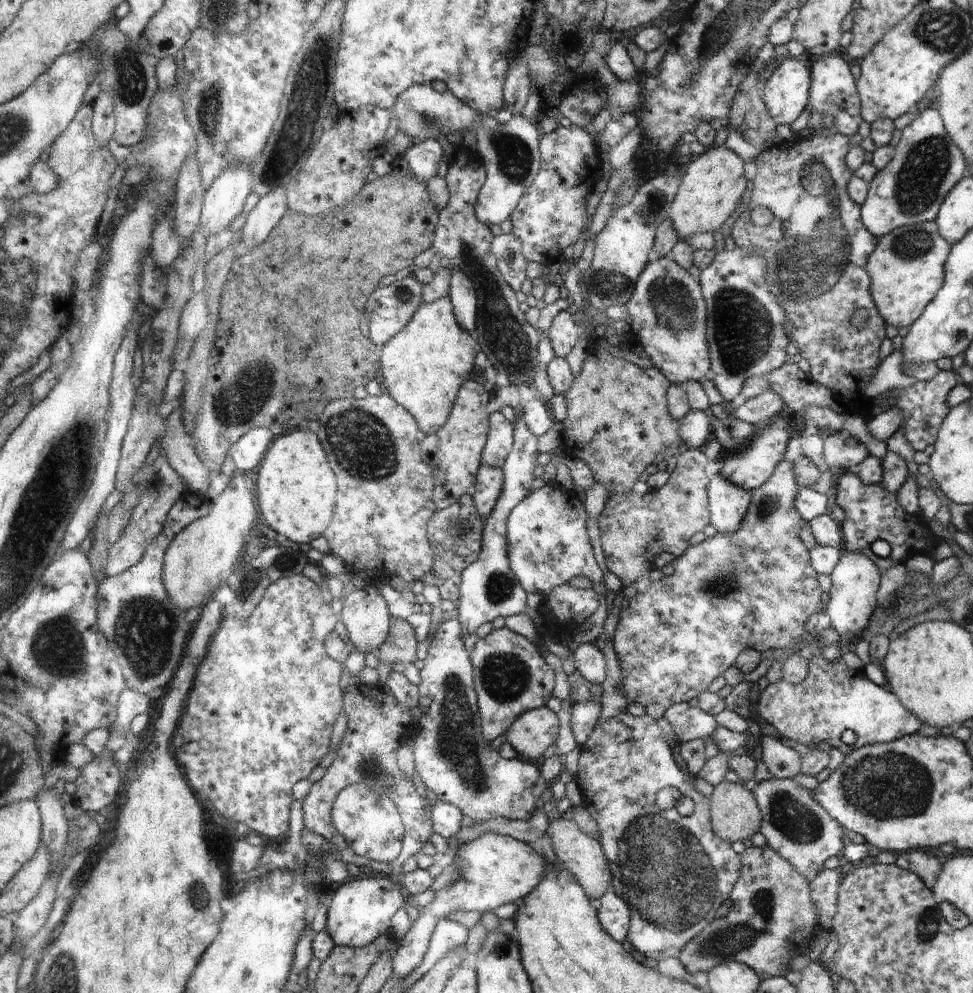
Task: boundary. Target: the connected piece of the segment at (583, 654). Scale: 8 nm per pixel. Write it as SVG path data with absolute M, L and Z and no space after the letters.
M595 642L591 644L579 644L573 652L573 662L575 662L575 670L591 684L601 686L605 680L605 660L601 650L595 646Z

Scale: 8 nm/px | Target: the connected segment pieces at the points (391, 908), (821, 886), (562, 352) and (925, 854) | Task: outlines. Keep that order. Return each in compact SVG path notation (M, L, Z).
M377 874L355 878L337 886L337 890L331 892L331 906L327 910L327 930L331 932L337 946L367 948L379 936L391 932L393 918L403 904L407 904L407 892L401 882L395 882L395 878L379 878Z
M825 870L811 880L811 900L815 902L815 908L819 908L819 924L827 932L831 932L831 920L837 912L839 874L839 870Z
M563 310L561 314L555 316L551 328L547 330L547 336L551 340L551 346L555 350L555 356L557 358L567 358L569 350L577 344L579 336L581 336L581 330L571 320L571 314L567 310Z
M911 850L911 852L897 854L895 866L913 872L931 890L933 884L935 884L935 880L937 880L937 874L941 870L939 858L941 856L935 850Z

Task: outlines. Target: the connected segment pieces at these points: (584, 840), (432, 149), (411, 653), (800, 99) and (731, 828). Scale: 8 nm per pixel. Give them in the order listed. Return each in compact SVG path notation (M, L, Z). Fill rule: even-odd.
M555 820L551 822L549 826L549 832L547 832L549 840L551 840L551 848L553 852L557 854L559 862L563 862L565 870L577 880L577 884L585 890L587 898L601 898L605 894L605 890L609 890L609 872L611 868L607 868L607 862L605 860L607 856L603 856L603 846L599 840L583 834L579 830L579 826L573 822L573 820Z
M425 140L421 144L413 144L407 152L405 158L415 174L415 180L427 184L431 178L439 174L439 166L443 162L443 148L437 140Z
M393 618L391 634L389 634L387 642L379 648L377 654L379 654L383 664L387 662L393 666L393 664L403 662L405 666L409 666L409 664L419 666L417 644L419 644L419 638L415 634L415 628L407 620L395 620Z
M799 58L779 62L769 80L759 86L759 92L773 122L791 126L811 100L809 70L805 62L799 62Z
M721 782L711 794L713 832L729 844L741 842L759 830L759 804L747 784Z

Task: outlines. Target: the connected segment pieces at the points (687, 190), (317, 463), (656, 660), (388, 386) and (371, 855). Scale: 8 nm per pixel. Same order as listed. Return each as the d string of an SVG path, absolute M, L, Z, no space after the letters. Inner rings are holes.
M709 146L701 156L691 160L681 178L677 196L671 202L669 222L675 228L679 240L687 240L703 232L713 234L713 230L717 230L721 222L735 210L735 202L745 188L745 176L741 166L741 158L725 146Z
M303 428L291 434L283 434L281 438L275 438L263 464L255 472L255 488L263 518L267 520L271 530L283 534L291 542L309 544L315 538L323 536L331 526L331 522L335 520L335 508L339 498L339 476L335 474L335 468L331 466L331 460L327 458L327 450L323 448L323 442L319 440L317 432L309 432L307 428Z
M781 460L779 466L775 468L775 472L769 476L769 480L761 488L751 492L751 502L749 502L747 514L745 514L741 526L733 534L715 534L713 538L705 538L697 546L689 546L683 556L675 558L673 574L671 576L665 576L659 582L651 582L649 580L647 588L643 592L637 590L635 596L627 598L627 608L619 612L619 622L617 622L613 638L611 638L611 644L613 644L613 650L615 650L615 658L617 658L619 668L621 668L621 690L623 690L623 696L625 696L627 704L639 704L643 708L649 706L649 704L659 704L665 710L675 706L675 702L685 702L687 704L689 698L701 696L707 690L707 686L711 684L711 680L715 680L717 676L725 674L727 668L737 662L737 658L739 658L739 654L743 650L757 650L761 654L761 652L771 650L771 648L777 648L777 650L785 650L787 648L787 650L793 652L793 648L805 636L807 620L823 608L823 606L819 606L821 592L819 592L819 584L815 580L815 570L813 570L813 566L809 566L811 556L807 556L807 546L803 544L803 540L799 536L801 528L807 526L807 522L803 520L803 516L795 508L797 492L799 492L799 486L795 482L793 462Z
M447 296L433 304L423 304L411 324L383 346L381 384L385 392L415 416L421 434L433 436L451 418L459 390L469 380L479 352L479 340L459 322L455 304Z
M353 784L353 786L345 788L335 800L333 820L335 820L335 826L339 828L339 832L351 844L351 848L363 858L379 860L379 862L383 860L383 862L391 864L403 854L405 834L407 834L403 816L391 798L387 798L381 790L377 790L369 784Z

